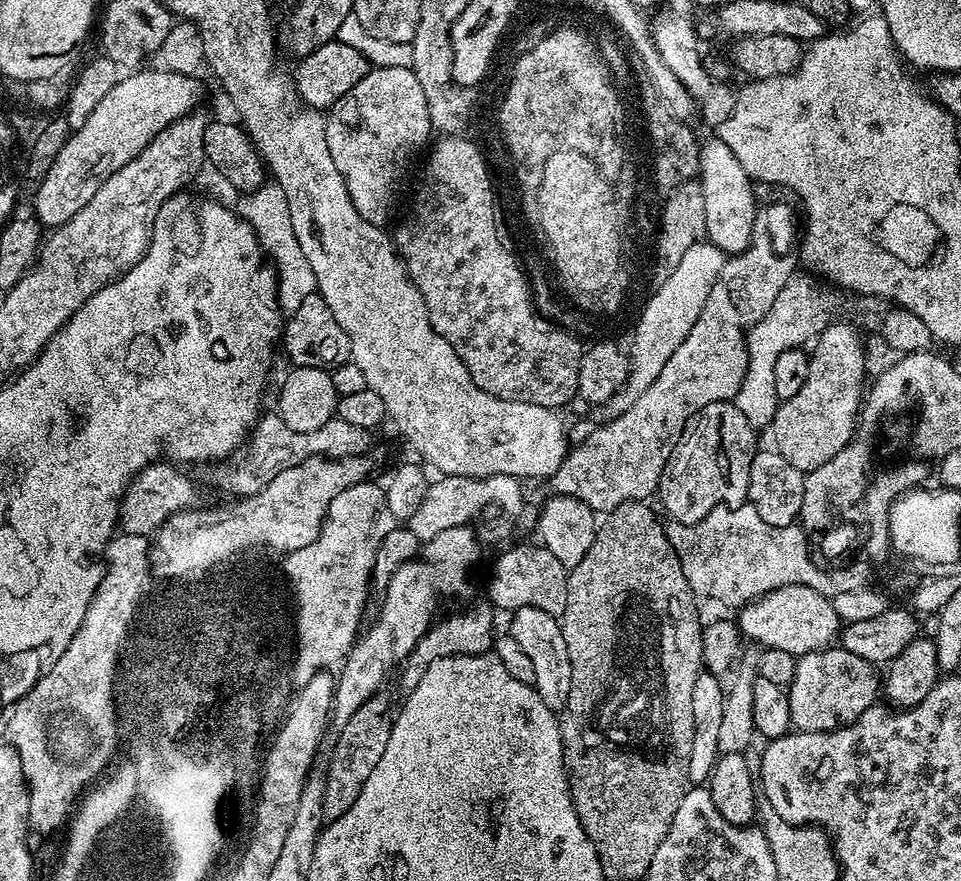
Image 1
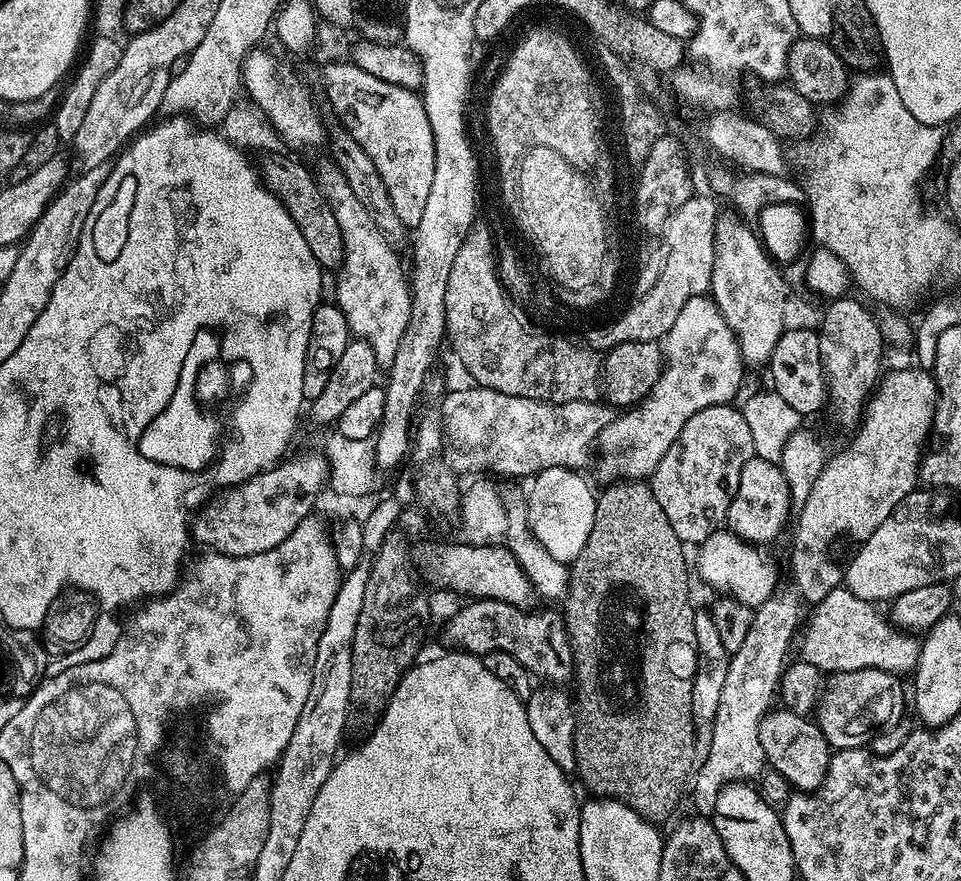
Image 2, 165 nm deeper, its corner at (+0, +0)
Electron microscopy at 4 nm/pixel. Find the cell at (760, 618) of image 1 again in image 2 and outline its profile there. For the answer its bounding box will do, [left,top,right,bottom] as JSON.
[799,586,920,674]

